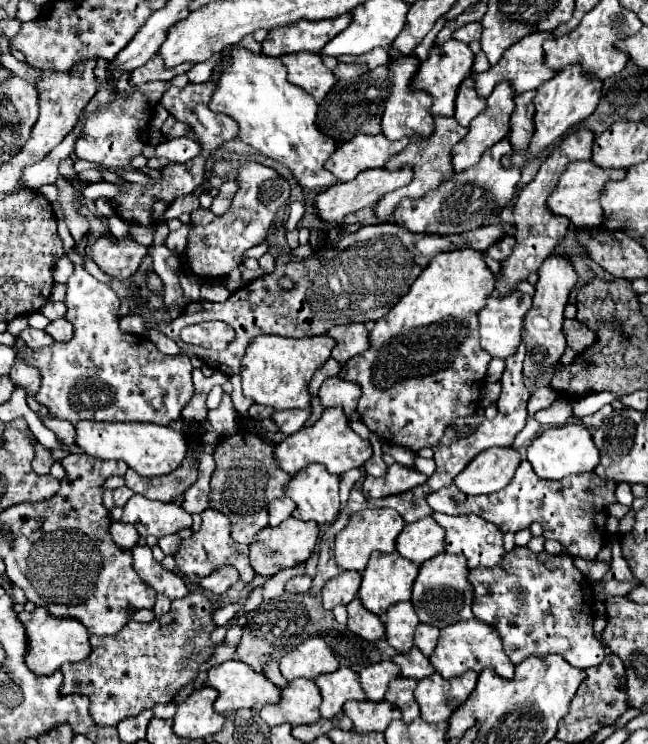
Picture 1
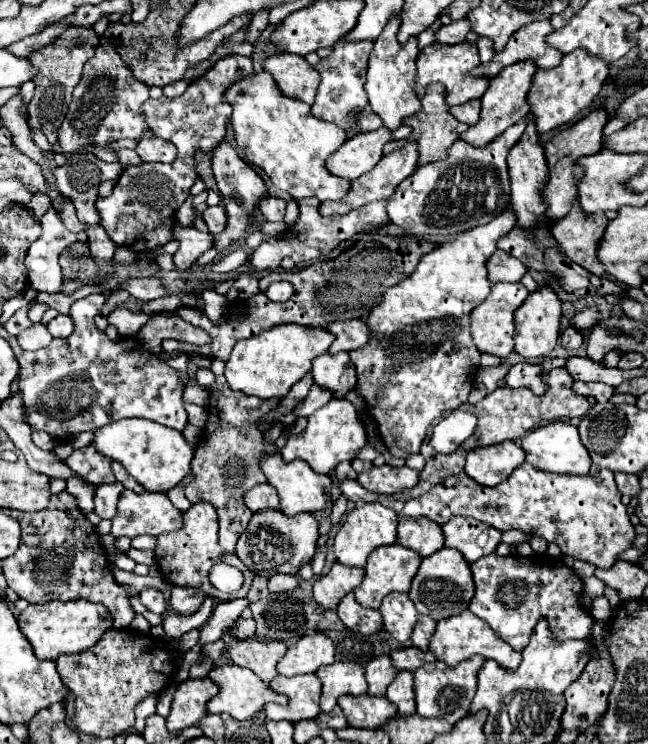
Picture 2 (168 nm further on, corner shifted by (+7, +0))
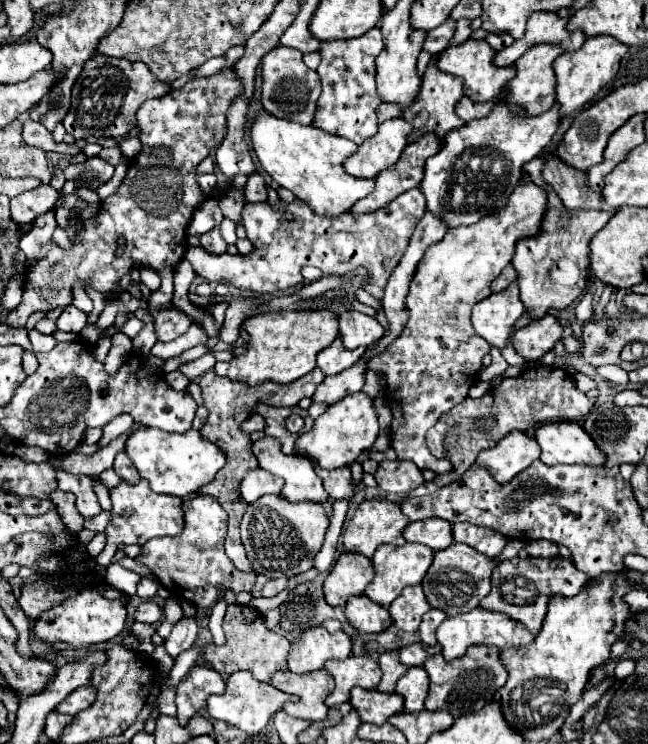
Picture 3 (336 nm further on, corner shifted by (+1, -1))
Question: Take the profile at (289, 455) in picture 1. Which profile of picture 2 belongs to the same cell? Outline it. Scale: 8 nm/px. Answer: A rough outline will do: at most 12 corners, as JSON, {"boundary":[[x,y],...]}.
{"boundary":[[331,399],[281,449],[287,463],[303,459],[333,473],[367,443],[347,399]]}

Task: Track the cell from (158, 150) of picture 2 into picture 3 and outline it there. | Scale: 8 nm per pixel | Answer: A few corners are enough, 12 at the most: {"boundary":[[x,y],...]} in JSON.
{"boundary":[[139,138],[121,140],[119,148],[125,156],[133,158],[141,152]]}

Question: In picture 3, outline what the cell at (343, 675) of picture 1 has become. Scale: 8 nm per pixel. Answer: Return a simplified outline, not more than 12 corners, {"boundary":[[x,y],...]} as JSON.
{"boundary":[[367,656],[325,662],[335,678],[327,706],[347,702],[353,686],[373,690],[379,664]]}

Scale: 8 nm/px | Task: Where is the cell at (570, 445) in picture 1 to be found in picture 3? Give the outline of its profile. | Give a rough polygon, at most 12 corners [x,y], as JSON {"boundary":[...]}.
{"boundary":[[577,422],[535,430],[541,462],[605,464],[605,456]]}

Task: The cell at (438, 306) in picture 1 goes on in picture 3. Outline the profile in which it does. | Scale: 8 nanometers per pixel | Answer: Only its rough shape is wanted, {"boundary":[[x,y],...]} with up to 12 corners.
{"boundary":[[523,176],[421,258],[411,318],[369,362],[387,378],[391,446],[421,470],[425,434],[491,350],[475,302],[537,238],[547,190]]}

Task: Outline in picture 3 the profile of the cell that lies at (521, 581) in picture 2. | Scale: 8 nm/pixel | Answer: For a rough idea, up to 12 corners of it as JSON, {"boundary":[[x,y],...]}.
{"boundary":[[511,558],[481,600],[541,630],[551,594],[573,596],[587,574],[567,558]]}

